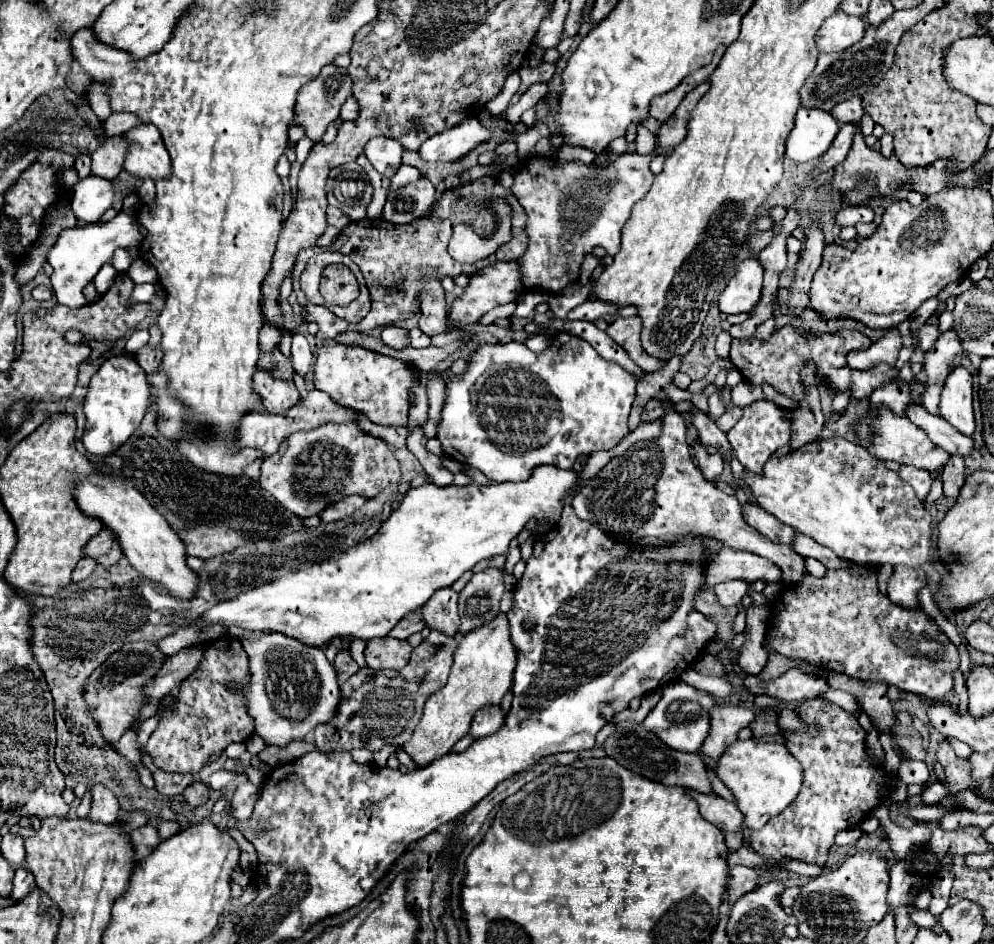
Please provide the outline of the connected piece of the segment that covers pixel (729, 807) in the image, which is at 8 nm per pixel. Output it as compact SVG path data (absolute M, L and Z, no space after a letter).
M690 791L690 795L698 801L700 813L706 821L714 823L722 831L740 831L742 829L742 813L736 805L722 797L704 795L698 791Z

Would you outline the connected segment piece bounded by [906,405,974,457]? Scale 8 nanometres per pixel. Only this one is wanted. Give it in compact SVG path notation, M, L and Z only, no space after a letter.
M910 405L906 409L906 415L914 425L924 429L938 447L942 447L950 455L960 455L960 457L972 455L974 439L958 433L946 419L928 413L922 405Z

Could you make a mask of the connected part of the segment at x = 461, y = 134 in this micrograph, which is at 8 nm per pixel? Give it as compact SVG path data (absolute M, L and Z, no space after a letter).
M466 119L450 131L428 137L418 149L418 155L422 161L456 161L478 143L488 141L488 137L490 133L486 127L482 127L476 119Z

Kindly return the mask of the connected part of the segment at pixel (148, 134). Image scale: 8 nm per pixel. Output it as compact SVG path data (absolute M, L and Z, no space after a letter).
M152 123L138 125L126 133L132 141L124 169L136 177L168 179L170 177L170 155L164 147L160 131Z

